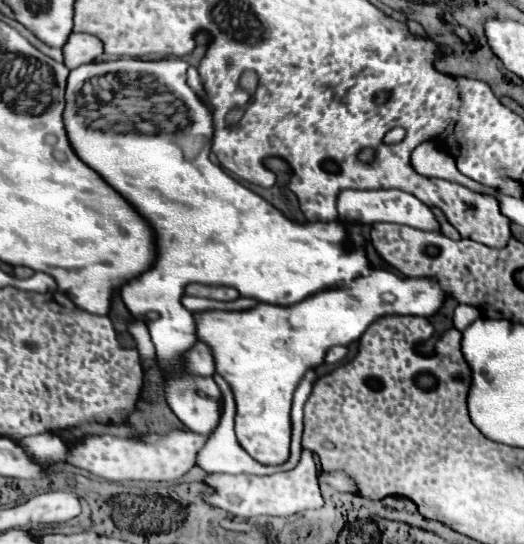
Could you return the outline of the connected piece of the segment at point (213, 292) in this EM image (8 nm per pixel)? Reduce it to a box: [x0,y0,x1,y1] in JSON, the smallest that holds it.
[186,284,240,300]

